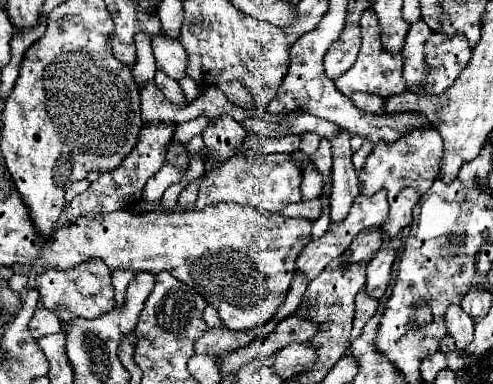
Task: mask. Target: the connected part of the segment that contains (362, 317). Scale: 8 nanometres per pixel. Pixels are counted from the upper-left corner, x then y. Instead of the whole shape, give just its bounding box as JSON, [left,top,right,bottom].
[351,286,379,340]

